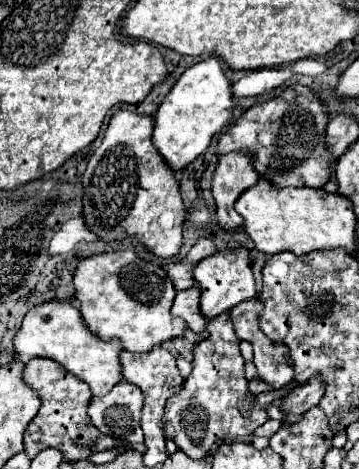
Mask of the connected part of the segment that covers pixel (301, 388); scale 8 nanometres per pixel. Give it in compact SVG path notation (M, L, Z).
M317 374L313 376L311 380L307 380L305 384L297 384L289 396L285 398L281 410L285 410L289 416L285 418L285 424L291 424L291 422L297 422L299 416L309 410L311 406L319 404L323 392L325 392L325 382L323 382L323 376Z

